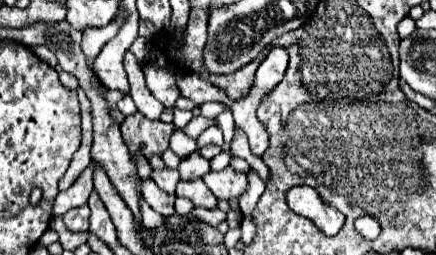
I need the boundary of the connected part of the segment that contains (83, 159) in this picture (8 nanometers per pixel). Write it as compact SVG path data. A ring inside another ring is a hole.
M77 88L77 96L79 96L79 102L81 102L81 118L83 118L83 142L79 146L79 150L75 152L67 172L63 174L63 178L59 180L59 190L67 190L75 178L91 164L91 156L89 156L89 150L91 150L91 140L93 140L93 130L91 130L91 106L89 106L89 100L83 92L83 88Z

